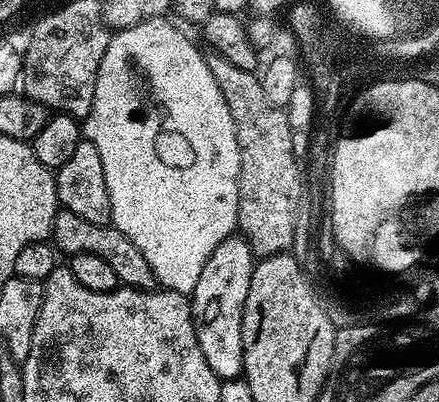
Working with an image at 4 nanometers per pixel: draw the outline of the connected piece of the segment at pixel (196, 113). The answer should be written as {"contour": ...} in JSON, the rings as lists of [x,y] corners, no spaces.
{"contour":[[[163,17],[147,19],[143,23],[116,30],[112,34],[109,45],[105,49],[105,57],[101,61],[91,112],[86,119],[82,120],[81,131],[97,149],[97,153],[101,153],[101,169],[105,169],[105,185],[109,189],[111,202],[111,223],[117,229],[121,229],[121,233],[125,233],[125,237],[129,237],[129,241],[133,241],[137,249],[141,249],[145,261],[149,261],[153,269],[155,282],[160,288],[190,296],[197,285],[197,277],[201,277],[201,269],[205,269],[205,261],[209,261],[213,249],[217,249],[217,245],[221,245],[221,241],[225,241],[236,230],[241,153],[233,117],[230,116],[229,107],[225,103],[221,89],[213,79],[213,73],[206,65],[204,52],[199,52],[173,24],[166,21],[167,19]]]}

